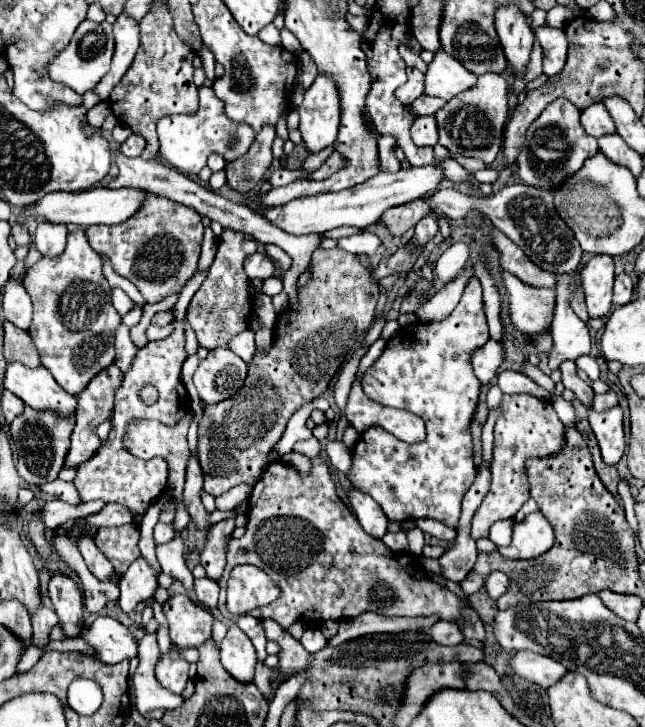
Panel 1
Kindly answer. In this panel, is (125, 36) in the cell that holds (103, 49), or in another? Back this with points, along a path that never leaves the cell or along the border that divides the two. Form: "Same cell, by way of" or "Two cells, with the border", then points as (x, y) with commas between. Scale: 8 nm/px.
Two cells, with the border (94, 90), (94, 87), (101, 83), (101, 80), (105, 78), (111, 69), (111, 62), (113, 62), (115, 51), (113, 24)

